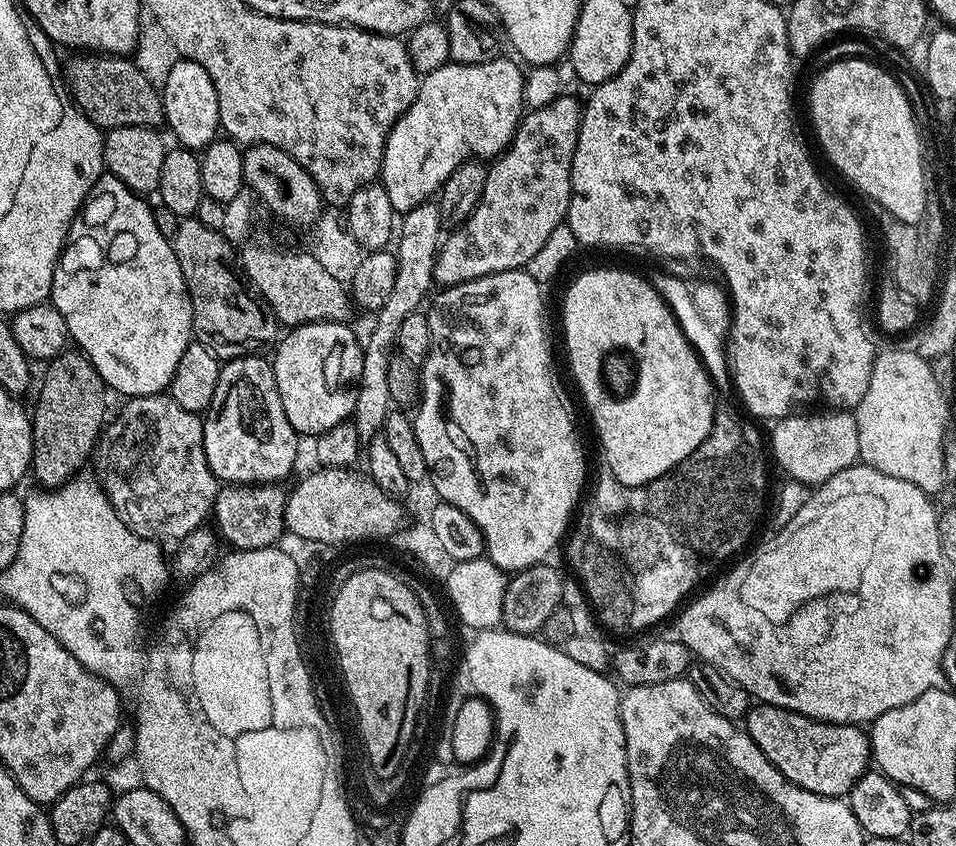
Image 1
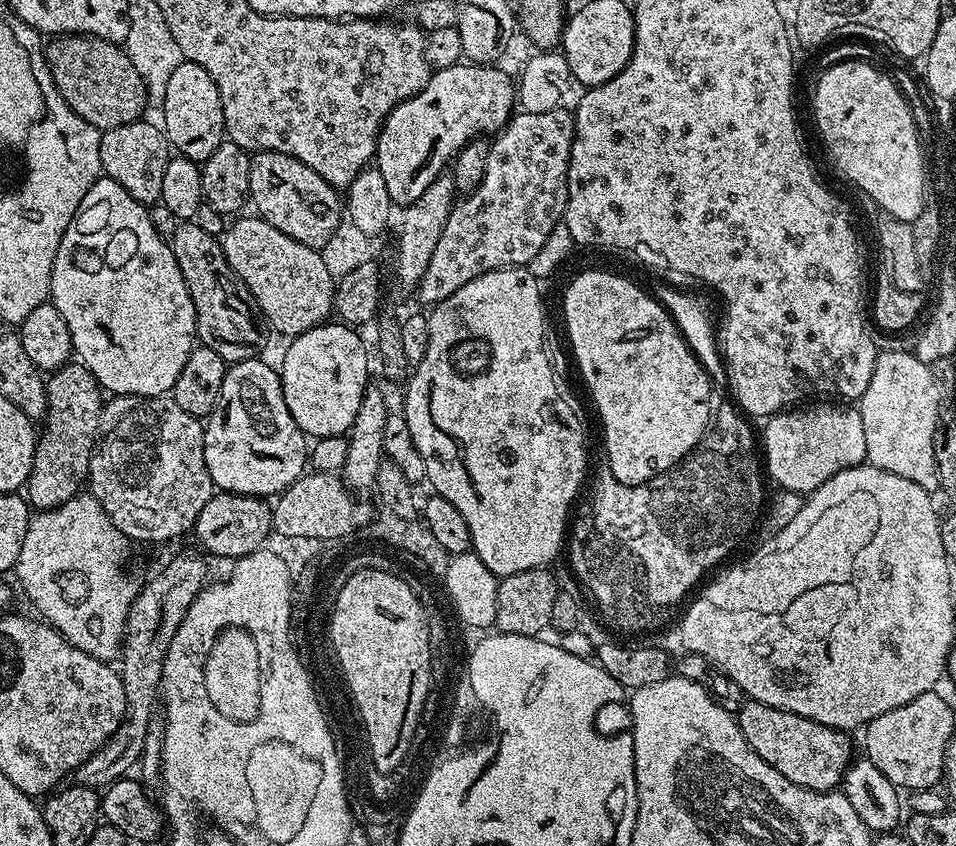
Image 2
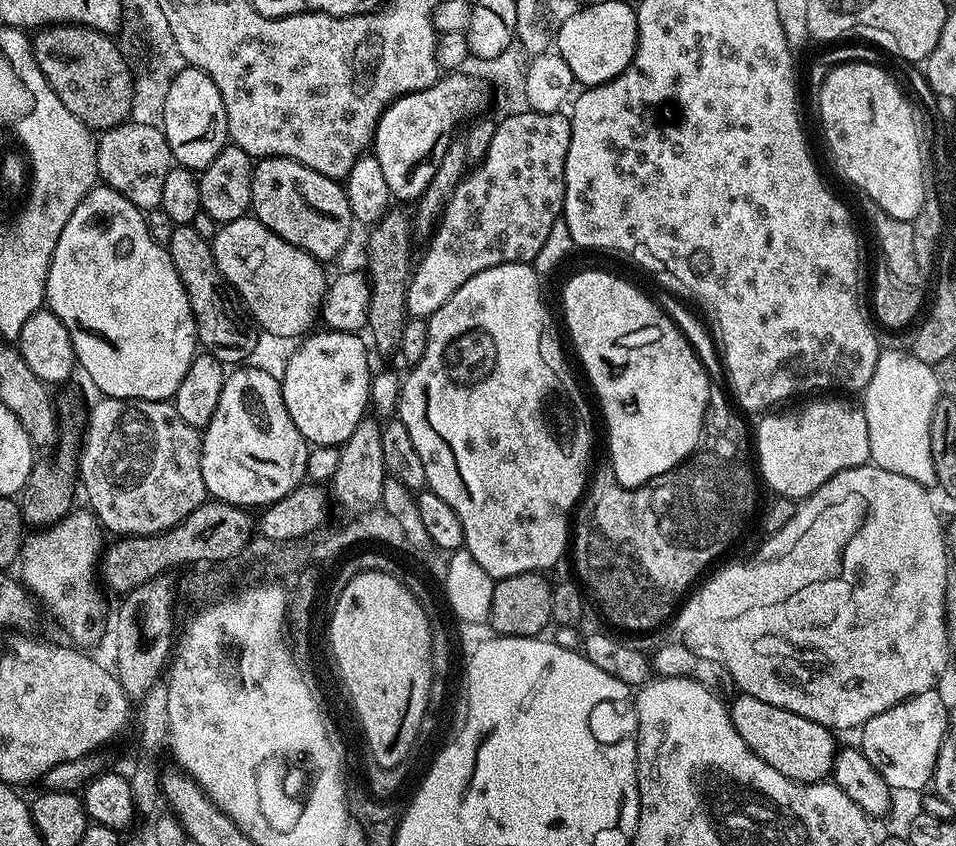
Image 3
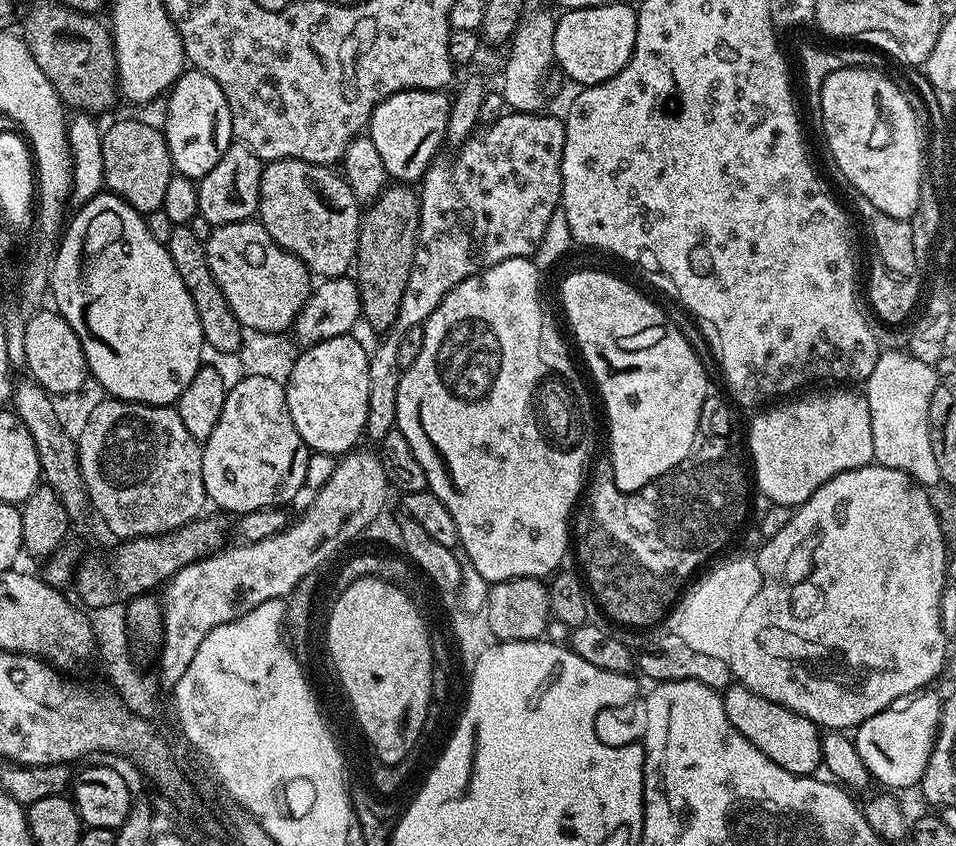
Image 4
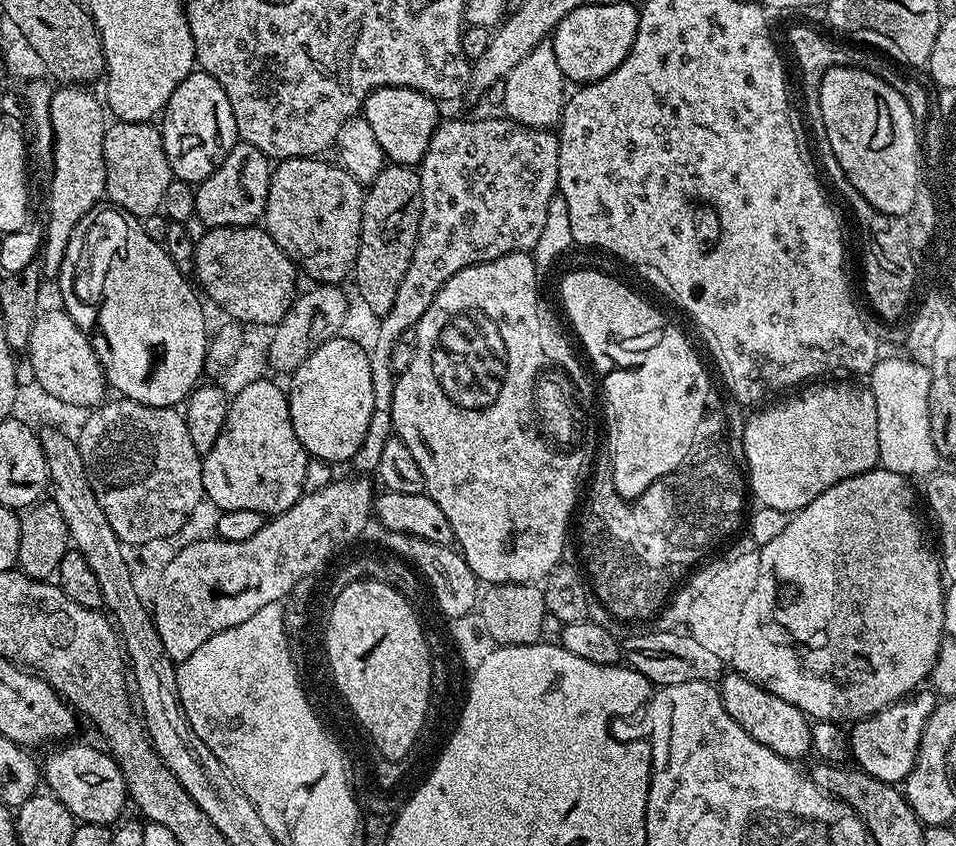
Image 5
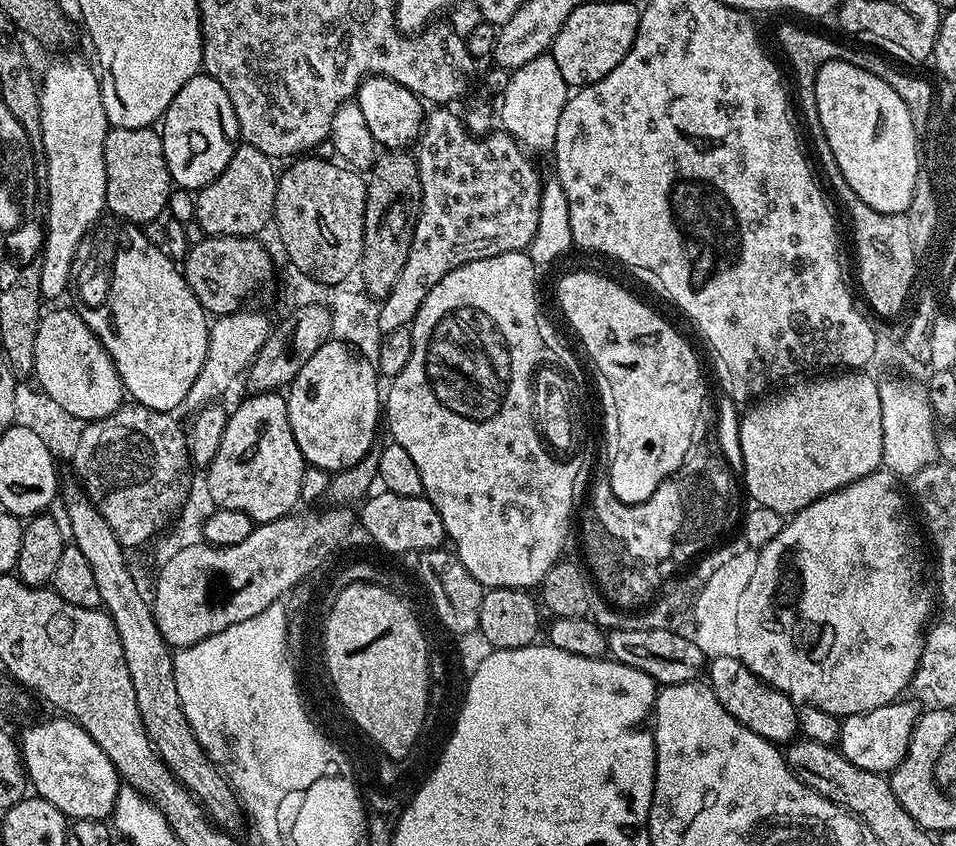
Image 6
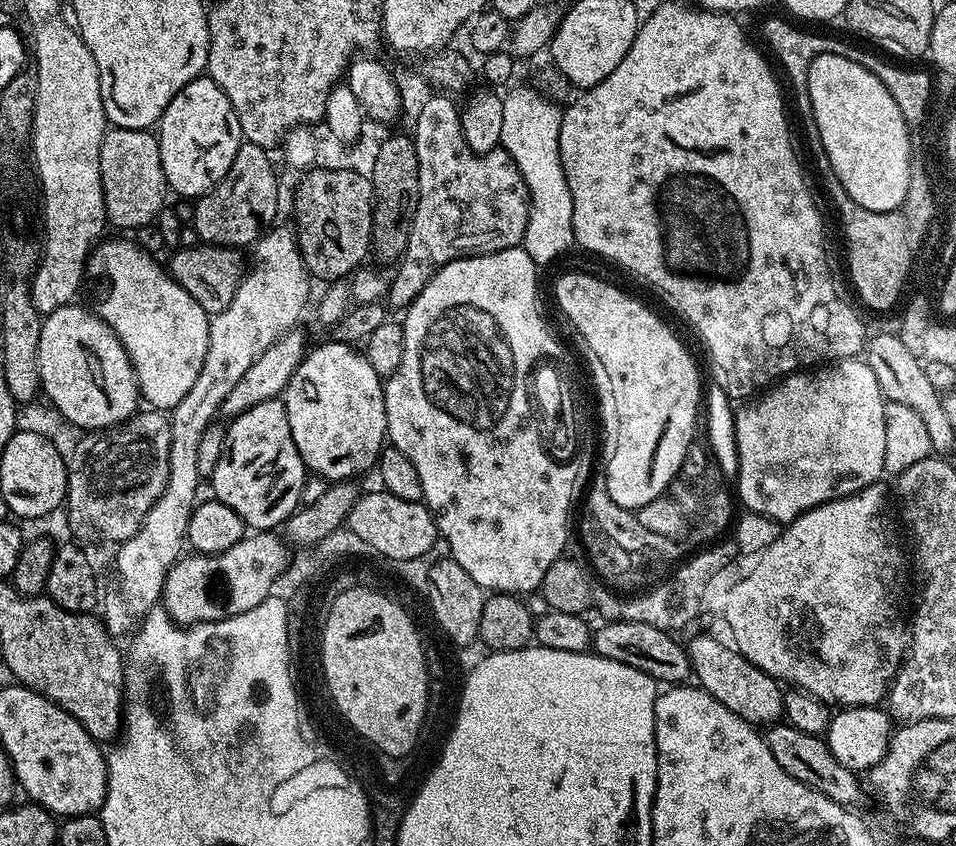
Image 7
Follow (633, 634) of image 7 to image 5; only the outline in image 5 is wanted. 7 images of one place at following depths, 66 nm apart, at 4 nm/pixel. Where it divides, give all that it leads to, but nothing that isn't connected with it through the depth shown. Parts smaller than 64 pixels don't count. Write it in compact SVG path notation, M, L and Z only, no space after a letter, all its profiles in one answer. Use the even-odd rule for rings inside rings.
M645 630L637 636L623 637L622 656L627 667L642 674L653 686L674 686L678 682L706 682L715 685L725 675L726 665L718 654L703 648L683 631L653 632Z

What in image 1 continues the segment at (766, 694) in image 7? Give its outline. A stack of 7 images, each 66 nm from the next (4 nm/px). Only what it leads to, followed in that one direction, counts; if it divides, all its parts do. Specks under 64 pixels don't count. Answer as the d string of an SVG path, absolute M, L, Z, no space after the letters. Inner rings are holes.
M757 703L746 717L748 736L790 782L819 796L847 797L870 768L870 740L863 727L812 720L773 704Z

